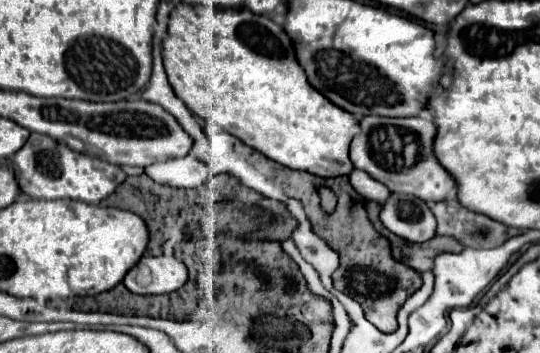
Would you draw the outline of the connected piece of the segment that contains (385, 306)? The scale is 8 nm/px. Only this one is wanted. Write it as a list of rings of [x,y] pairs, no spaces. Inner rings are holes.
[[[274,165],[272,179],[276,183],[282,183],[282,187],[292,187],[298,193],[298,195],[292,195],[292,197],[302,201],[316,235],[320,235],[334,251],[338,251],[340,267],[332,275],[334,287],[344,291],[348,297],[356,299],[364,307],[366,319],[374,327],[378,327],[384,333],[396,331],[398,309],[404,305],[404,301],[416,289],[420,289],[422,277],[420,277],[418,271],[412,271],[412,267],[392,259],[388,239],[382,237],[380,233],[376,233],[376,229],[372,227],[372,223],[366,215],[364,199],[352,189],[352,185],[348,183],[348,177],[322,179],[322,177],[314,177],[310,173],[286,169],[282,165]],[[318,185],[326,185],[326,187],[334,189],[334,195],[338,197],[338,205],[332,213],[326,213],[320,207],[320,195],[316,191]]]

